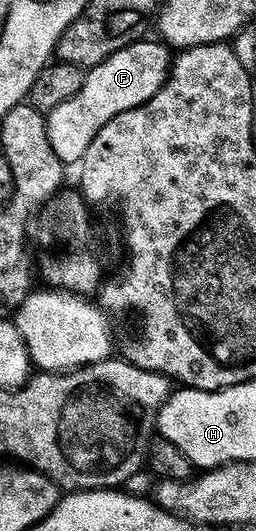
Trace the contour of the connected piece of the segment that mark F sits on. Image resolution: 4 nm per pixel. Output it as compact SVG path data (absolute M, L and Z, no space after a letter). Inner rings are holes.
M138 40L129 46L119 48L107 60L88 67L85 70L83 88L71 96L71 100L63 100L59 108L49 111L45 119L47 140L51 140L51 148L55 148L55 156L66 164L80 163L83 152L87 152L87 144L95 140L95 132L111 120L111 116L119 116L119 112L127 112L155 96L169 75L171 61L170 47L164 41L145 42Z

